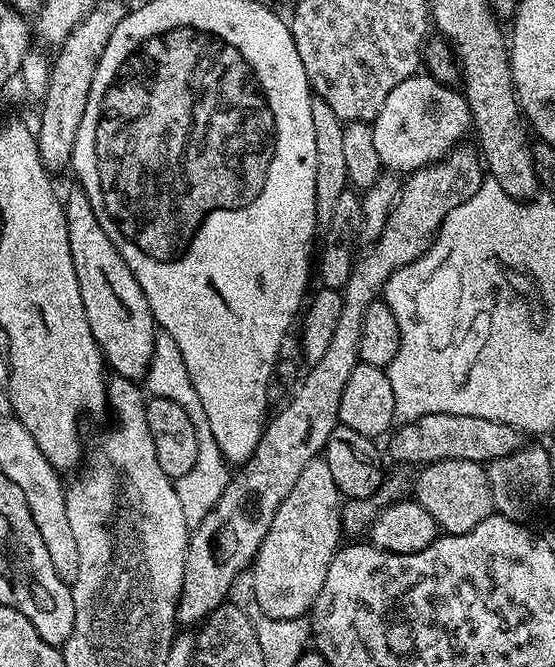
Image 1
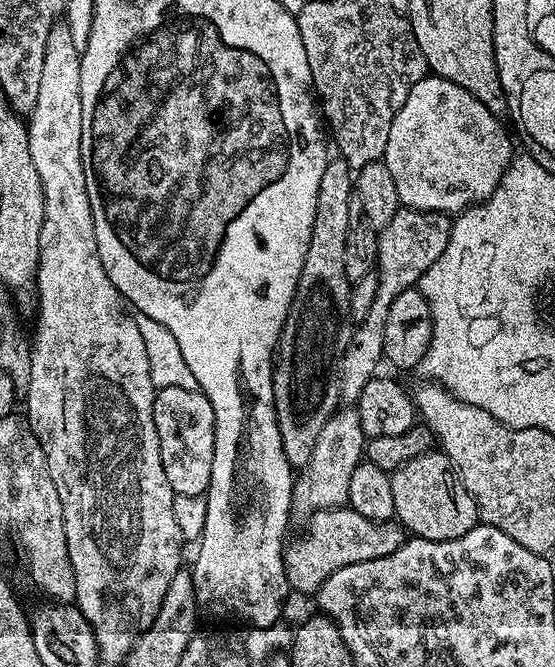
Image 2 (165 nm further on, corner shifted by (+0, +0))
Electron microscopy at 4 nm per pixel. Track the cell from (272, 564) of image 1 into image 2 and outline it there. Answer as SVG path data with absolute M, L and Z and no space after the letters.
M344 406L333 412L326 426L322 426L322 431L318 433L318 442L314 442L308 463L303 465L301 472L304 473L295 477L292 485L292 512L307 518L324 508L347 505L350 474L354 474L365 452L366 437L355 407Z

